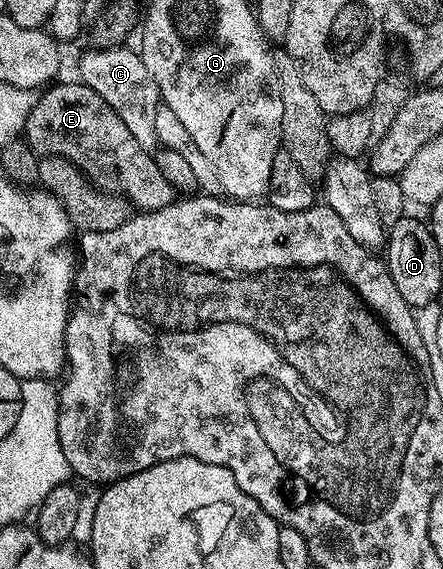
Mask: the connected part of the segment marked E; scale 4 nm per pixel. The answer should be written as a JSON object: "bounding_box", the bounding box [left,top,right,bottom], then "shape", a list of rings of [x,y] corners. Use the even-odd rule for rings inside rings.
{"bounding_box":[24,80,176,211],"shape":[[[81,80],[73,81],[59,81],[43,89],[37,95],[39,96],[38,103],[35,106],[33,103],[29,107],[26,115],[24,141],[31,151],[39,156],[51,154],[68,159],[73,166],[77,166],[86,175],[86,181],[91,186],[107,192],[117,192],[131,207],[135,206],[133,208],[135,211],[159,210],[175,202],[176,191],[172,188],[172,184],[168,184],[168,180],[164,180],[160,168],[156,168],[153,153],[135,140],[132,132],[124,128],[124,120],[116,116],[113,108],[95,90],[85,86]]]}

